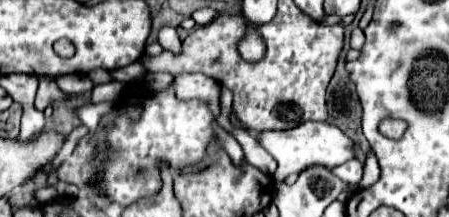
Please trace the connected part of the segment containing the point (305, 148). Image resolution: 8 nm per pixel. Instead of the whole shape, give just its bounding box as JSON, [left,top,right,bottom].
[258,123,356,183]

